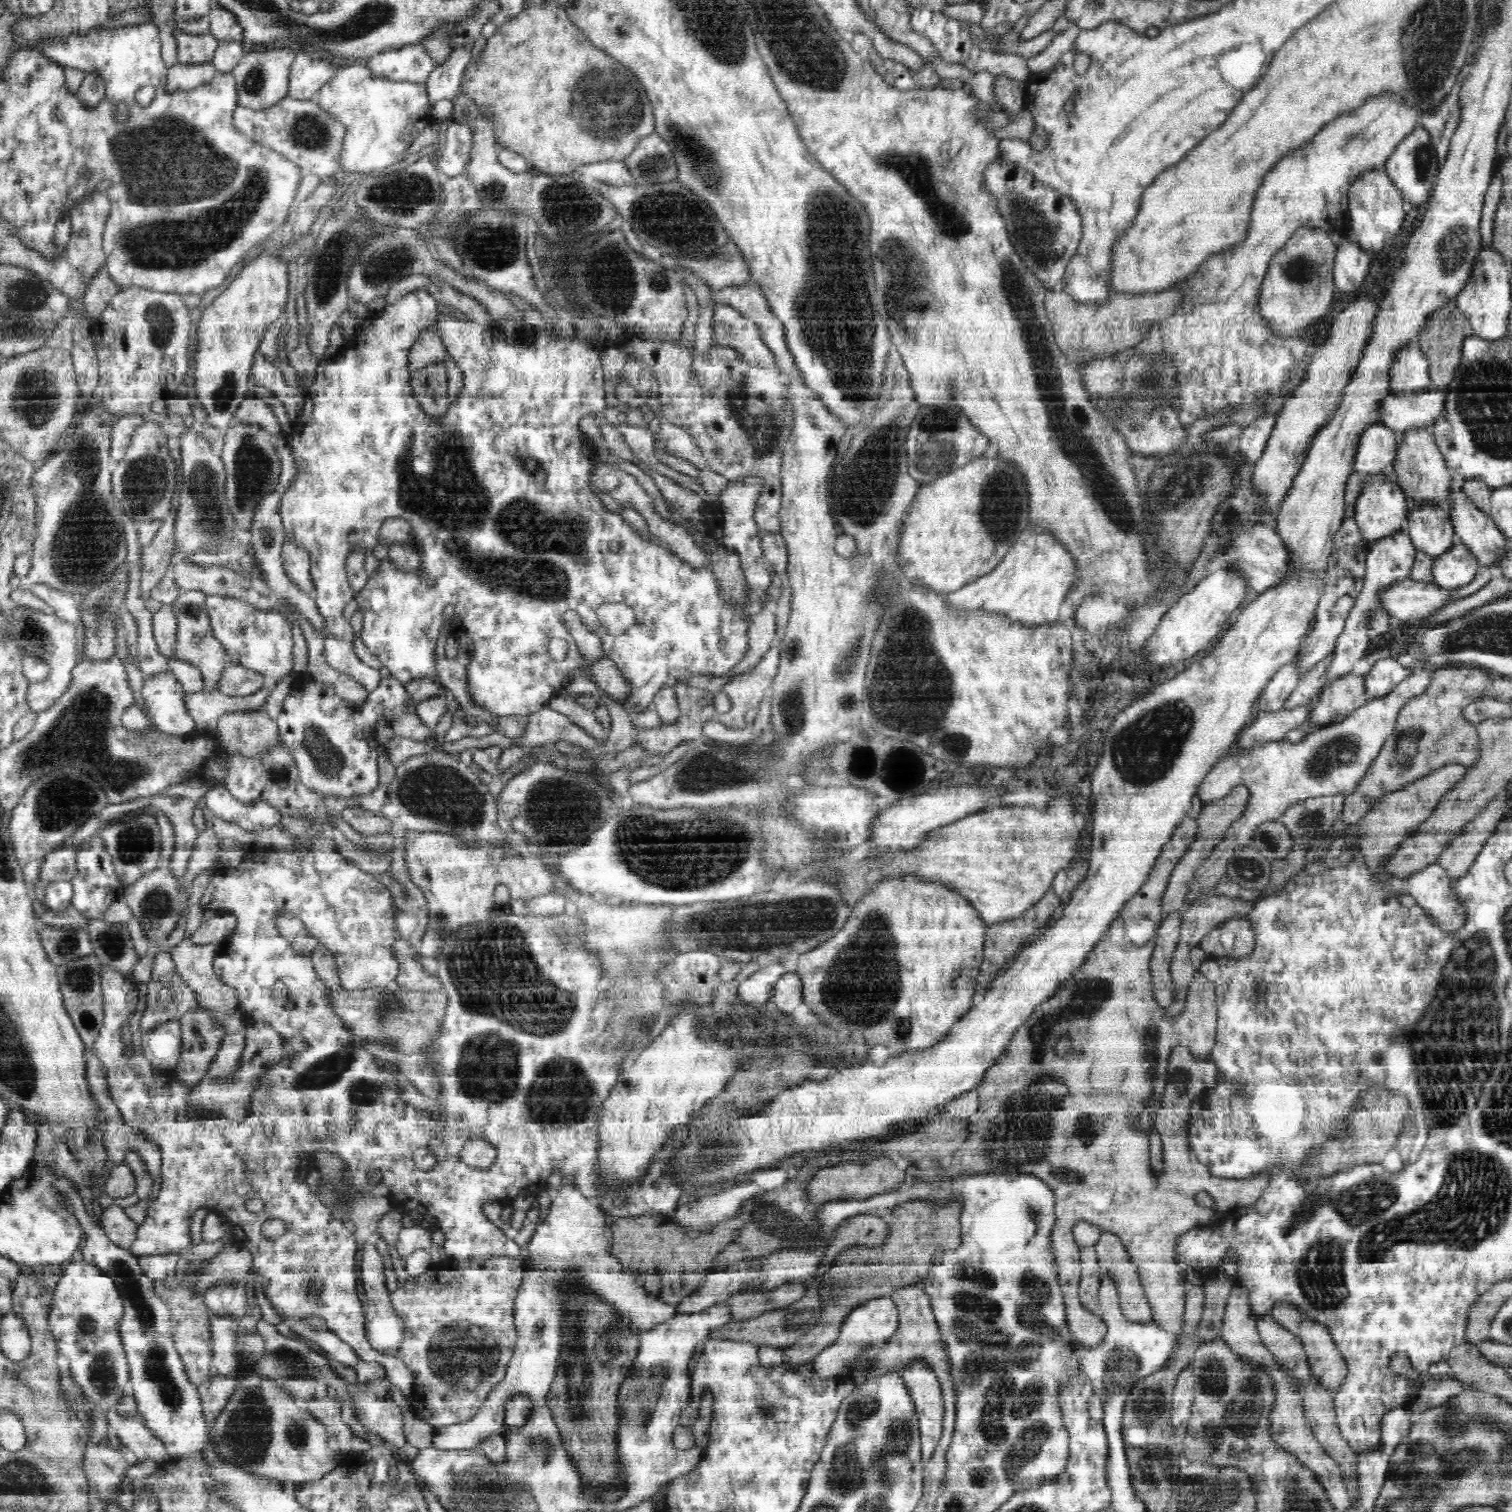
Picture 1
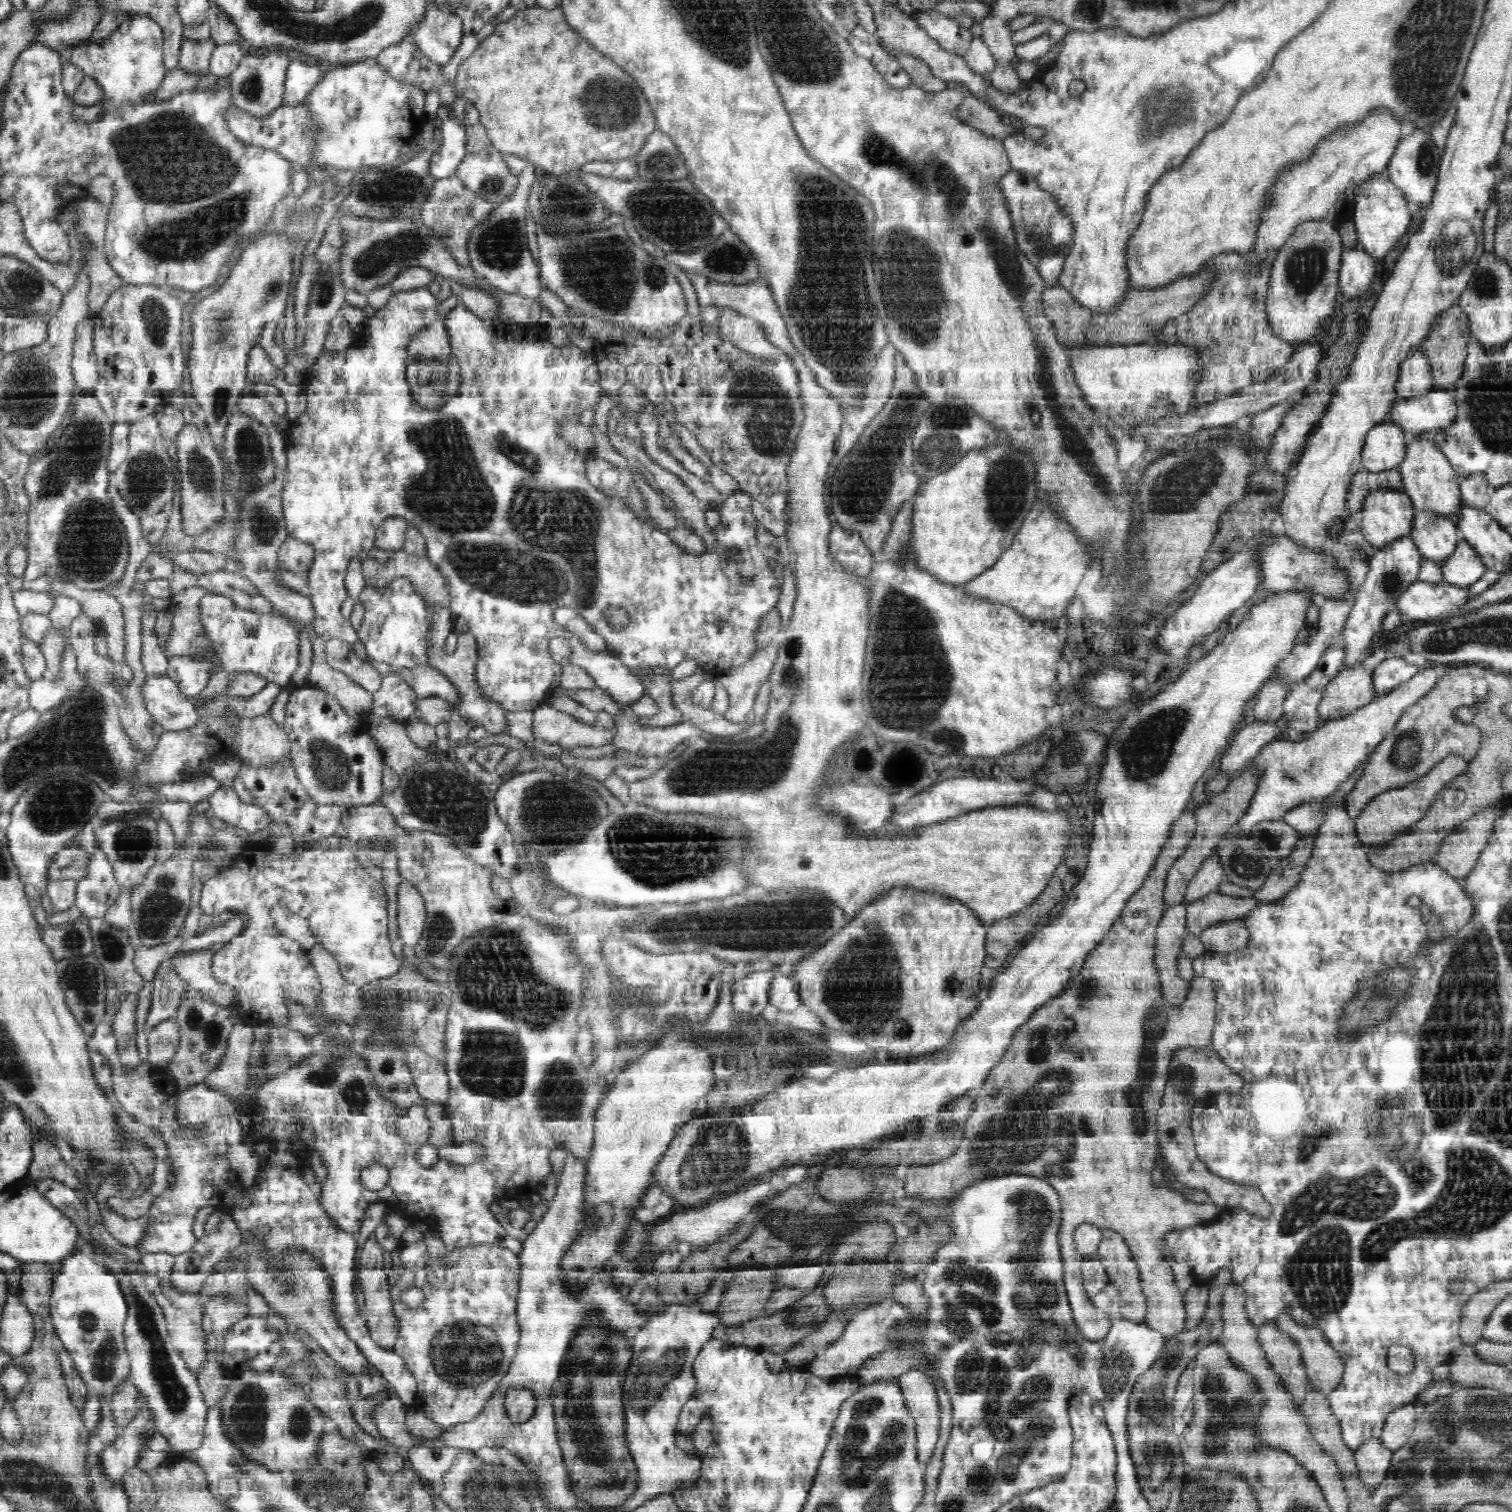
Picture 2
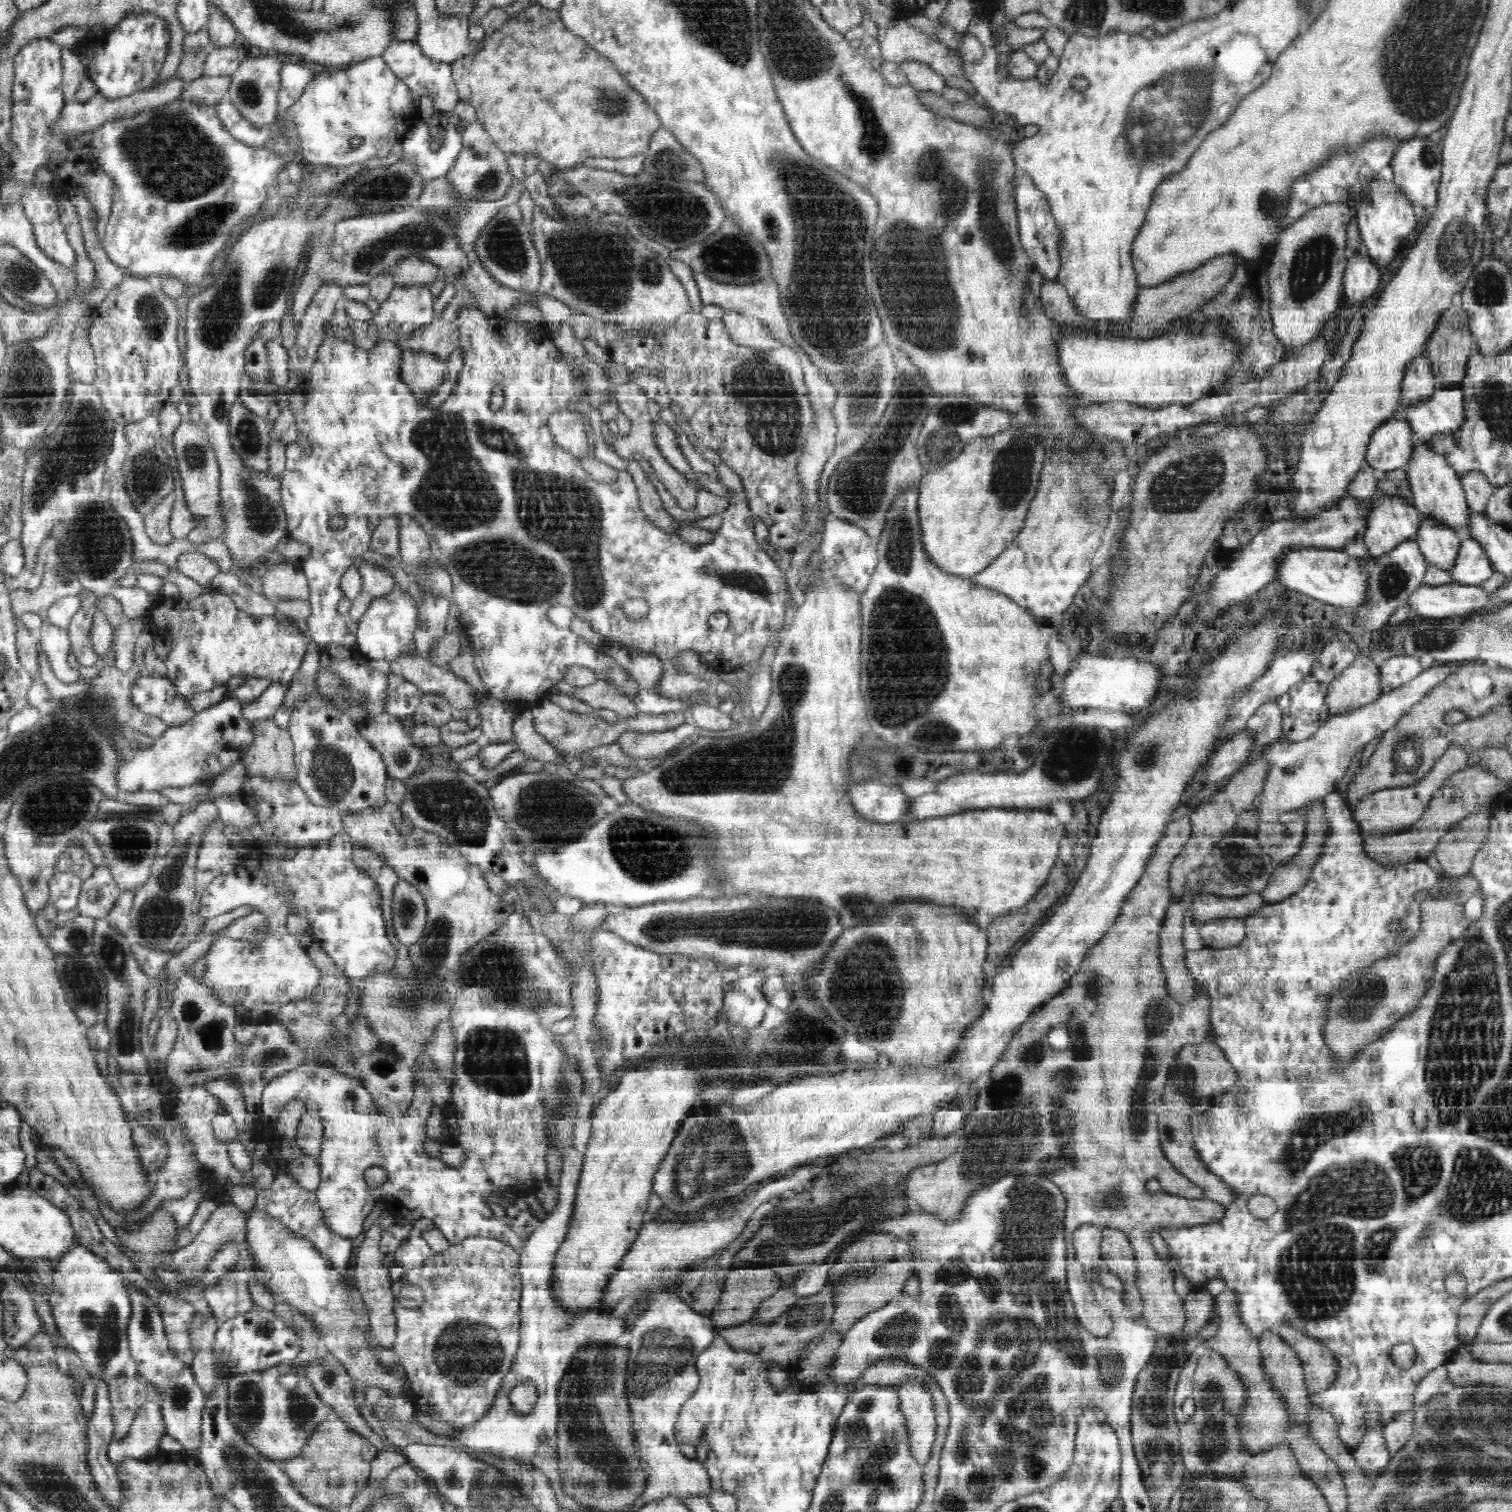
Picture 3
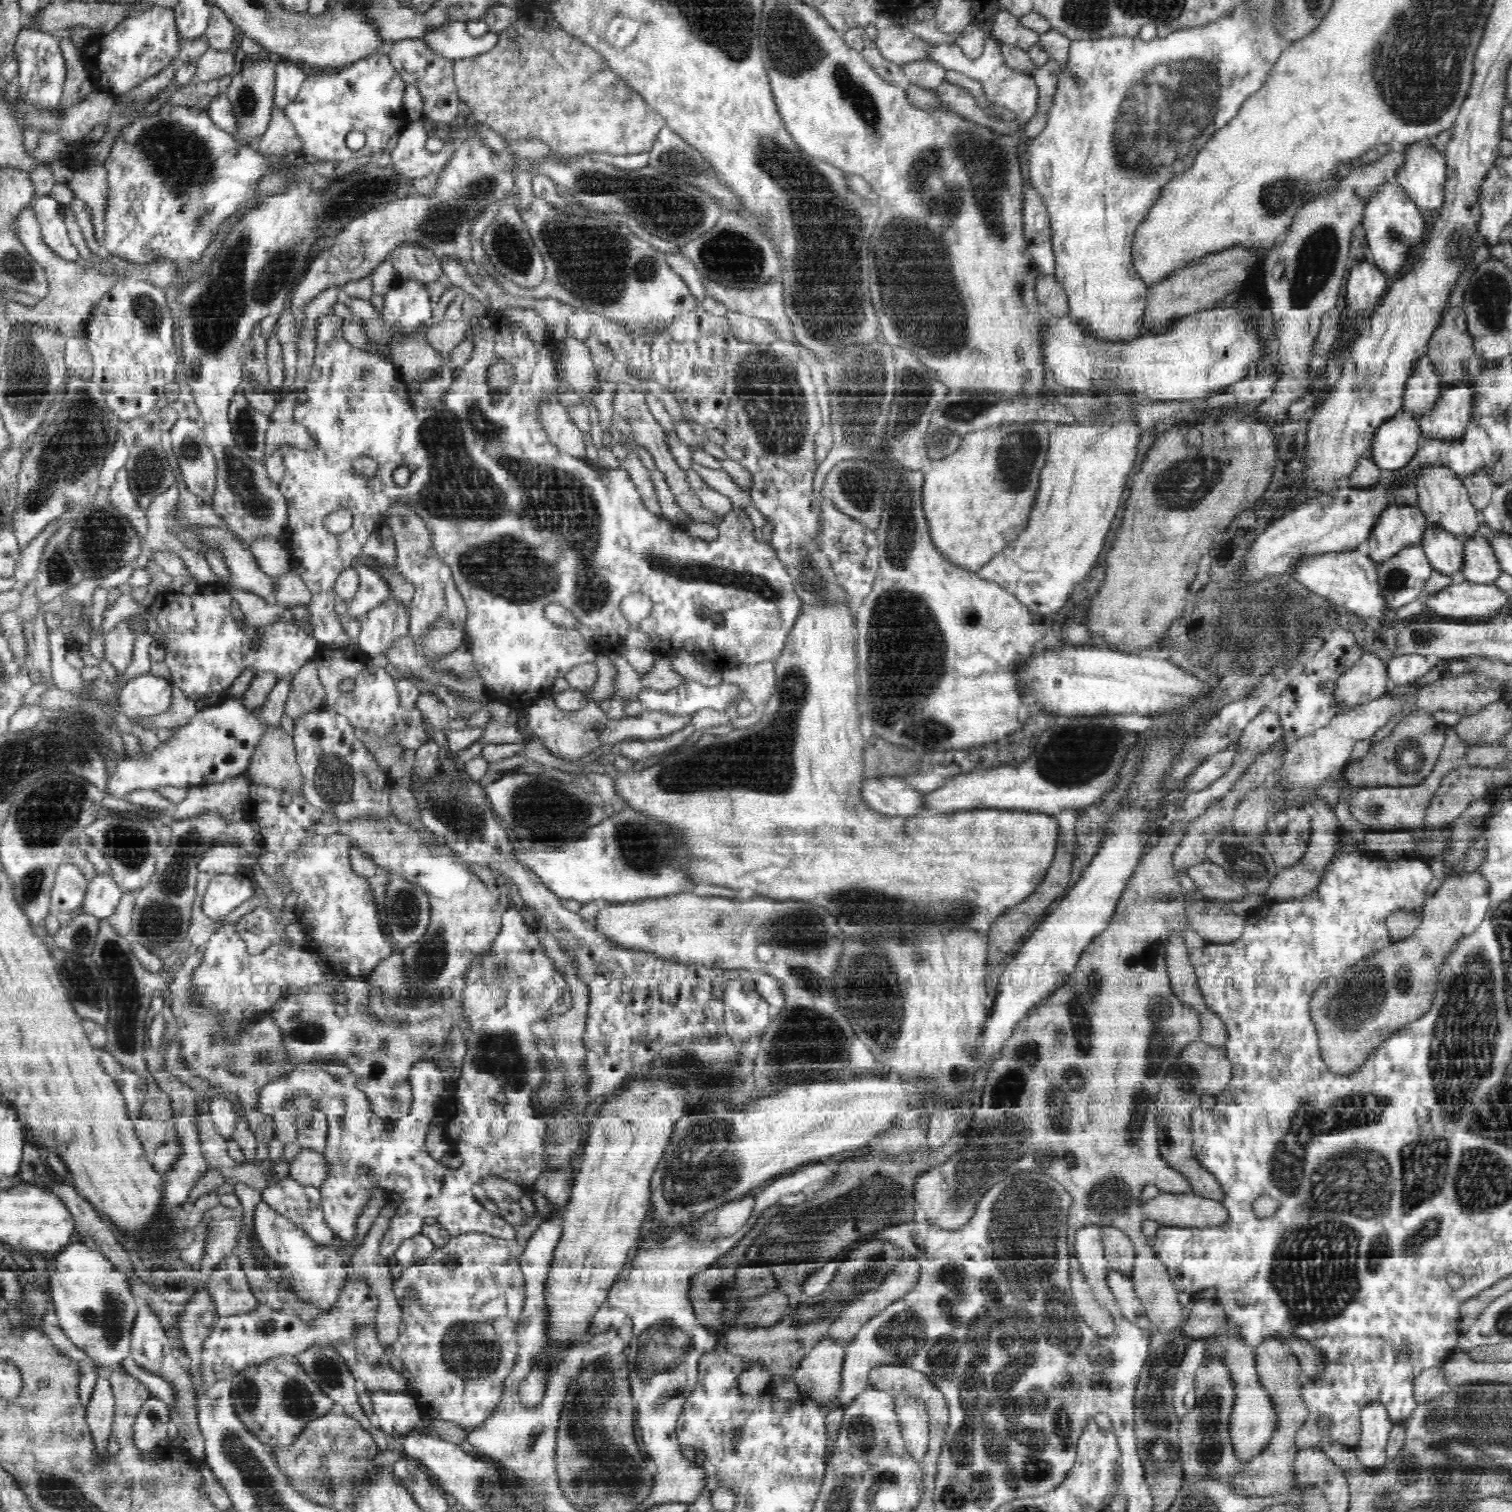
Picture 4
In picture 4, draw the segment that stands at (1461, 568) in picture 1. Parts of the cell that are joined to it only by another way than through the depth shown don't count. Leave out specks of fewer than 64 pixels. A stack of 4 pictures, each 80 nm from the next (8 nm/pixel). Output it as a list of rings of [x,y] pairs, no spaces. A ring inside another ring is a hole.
[[[1483,525],[1471,538],[1464,541],[1466,562],[1465,570],[1459,575],[1461,580],[1476,584],[1490,584],[1502,572],[1496,561],[1496,553],[1487,541],[1484,530],[1486,527]]]

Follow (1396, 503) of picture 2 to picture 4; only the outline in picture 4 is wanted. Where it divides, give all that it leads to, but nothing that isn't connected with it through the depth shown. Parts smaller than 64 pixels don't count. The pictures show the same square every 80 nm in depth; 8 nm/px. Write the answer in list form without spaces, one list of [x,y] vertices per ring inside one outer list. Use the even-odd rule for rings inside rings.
[[[1391,503],[1368,538],[1368,557],[1380,564],[1408,546],[1420,545],[1427,525],[1427,518],[1418,507]]]

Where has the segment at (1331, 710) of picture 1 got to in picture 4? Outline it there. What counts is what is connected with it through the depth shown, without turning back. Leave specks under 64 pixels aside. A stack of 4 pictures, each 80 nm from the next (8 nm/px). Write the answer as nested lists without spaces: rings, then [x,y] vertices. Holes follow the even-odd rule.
[[[1366,652],[1338,680],[1334,696],[1345,709],[1388,694],[1387,660]]]

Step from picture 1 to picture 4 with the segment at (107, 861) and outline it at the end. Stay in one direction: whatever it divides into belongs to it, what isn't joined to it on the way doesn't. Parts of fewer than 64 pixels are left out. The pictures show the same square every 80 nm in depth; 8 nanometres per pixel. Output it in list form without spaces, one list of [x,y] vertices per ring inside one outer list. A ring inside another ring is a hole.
[[[97,874],[89,880],[86,899],[80,913],[108,919],[118,908],[124,891],[114,882],[108,874]]]

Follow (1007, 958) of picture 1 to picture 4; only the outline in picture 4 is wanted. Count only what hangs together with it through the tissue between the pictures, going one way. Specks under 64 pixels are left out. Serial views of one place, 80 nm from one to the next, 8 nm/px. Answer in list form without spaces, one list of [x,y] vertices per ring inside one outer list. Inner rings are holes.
[[[1074,823],[1074,832],[1072,834],[1063,834],[1061,830],[1068,830],[1064,828],[1064,824],[1057,824],[1057,837],[1056,837],[1056,852],[1053,853],[1052,864],[1049,865],[1047,872],[1045,873],[1044,880],[1040,883],[1040,886],[1030,894],[1021,904],[1012,906],[1003,916],[1000,916],[995,924],[992,924],[990,930],[987,933],[987,958],[989,963],[998,964],[1004,960],[1008,952],[1013,952],[1014,946],[1021,942],[1021,938],[1029,935],[1040,922],[1046,918],[1046,910],[1050,904],[1052,904],[1066,888],[1068,888],[1068,882],[1070,882],[1070,872],[1072,872],[1072,862],[1075,859],[1075,848],[1078,844],[1078,836],[1076,836],[1076,823]]]

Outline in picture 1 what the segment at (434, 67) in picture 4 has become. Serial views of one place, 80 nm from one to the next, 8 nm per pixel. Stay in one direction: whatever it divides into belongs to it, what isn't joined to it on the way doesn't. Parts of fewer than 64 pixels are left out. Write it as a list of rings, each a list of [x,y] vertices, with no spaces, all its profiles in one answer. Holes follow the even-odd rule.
[[[415,44],[380,52],[362,63],[367,64],[376,77],[423,84],[426,84],[436,66],[436,62],[426,53],[424,46]]]

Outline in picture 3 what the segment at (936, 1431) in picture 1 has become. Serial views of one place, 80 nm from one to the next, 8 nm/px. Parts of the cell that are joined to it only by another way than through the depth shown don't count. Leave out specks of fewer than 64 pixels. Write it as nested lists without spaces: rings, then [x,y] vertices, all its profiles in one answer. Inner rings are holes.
[[[910,1380],[906,1384],[898,1387],[900,1411],[906,1418],[906,1429],[910,1432],[910,1449],[914,1458],[918,1460],[920,1454],[928,1454],[928,1458],[932,1453],[932,1444],[934,1444],[934,1434],[936,1434],[936,1414],[932,1408],[932,1396],[928,1396],[928,1392],[924,1392],[924,1388],[920,1388],[920,1384],[916,1384],[916,1380]]]

